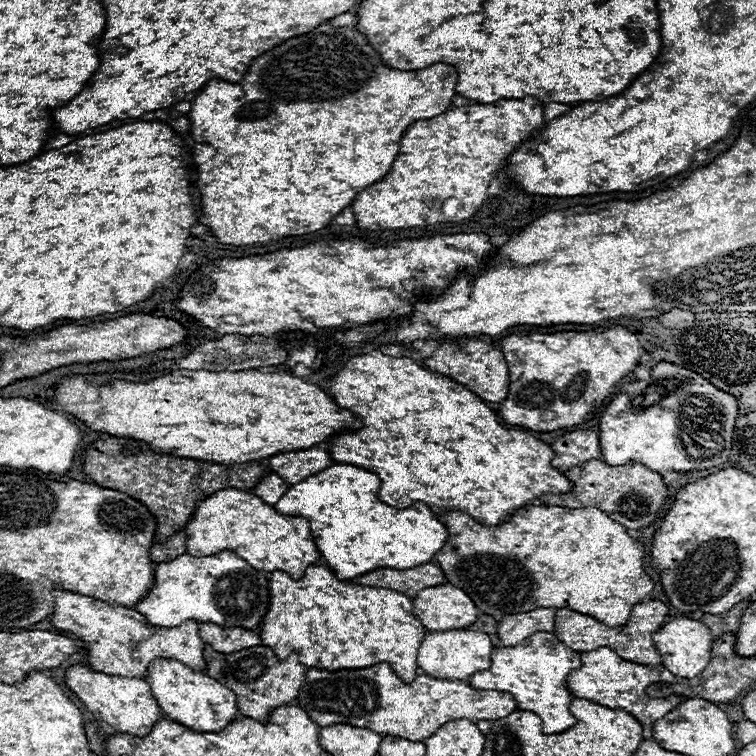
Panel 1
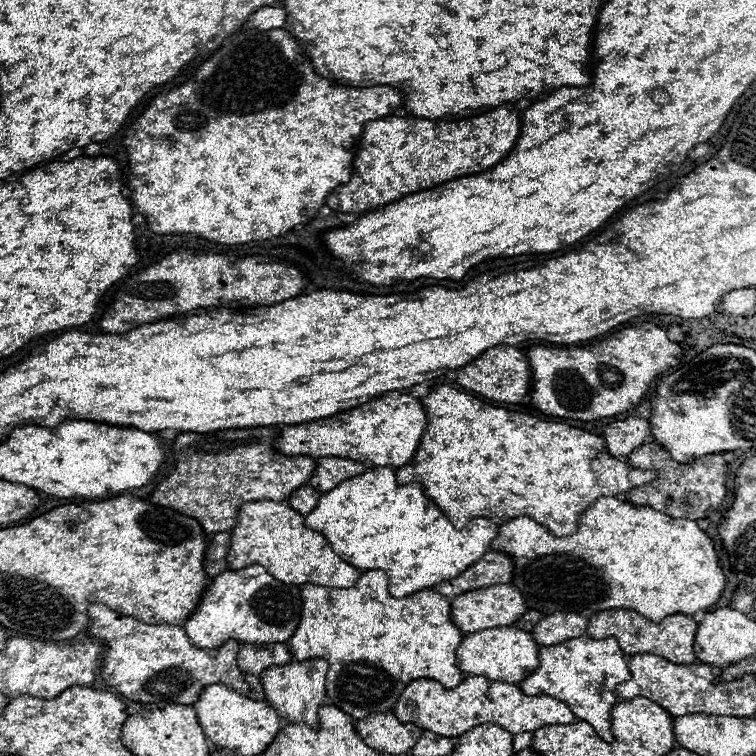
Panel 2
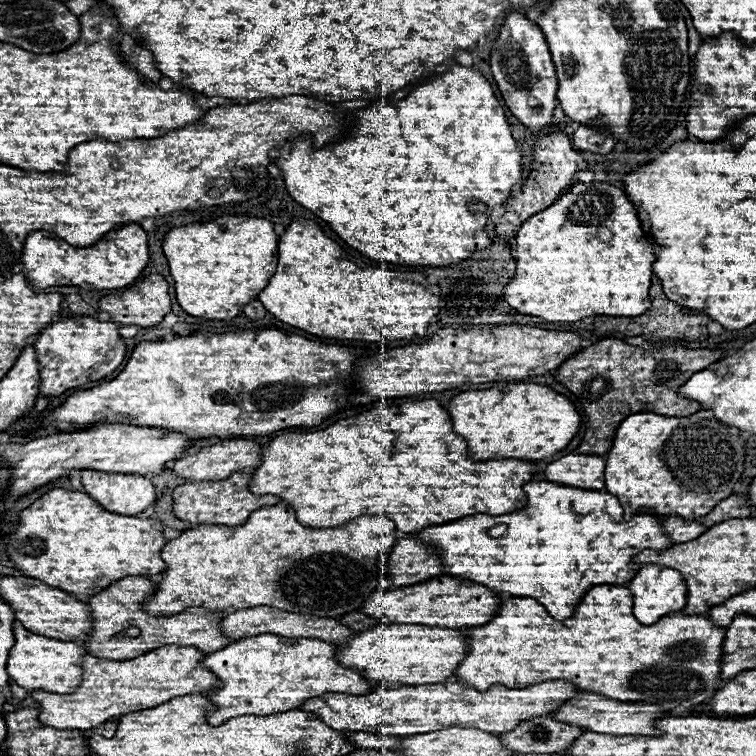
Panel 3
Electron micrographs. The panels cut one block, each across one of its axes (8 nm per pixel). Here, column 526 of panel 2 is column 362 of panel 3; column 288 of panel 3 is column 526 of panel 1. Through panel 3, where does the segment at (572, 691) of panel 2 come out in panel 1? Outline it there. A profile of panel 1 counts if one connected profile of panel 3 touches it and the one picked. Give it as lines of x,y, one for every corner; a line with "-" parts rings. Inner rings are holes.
536,632
518,646
496,648
492,652
492,666
484,672
476,672
470,678
470,686
478,690
502,690
510,692
522,710
532,710
542,718
544,734
560,734
576,724
570,714
574,696
566,686
566,676
580,666
580,652
568,648
552,632

